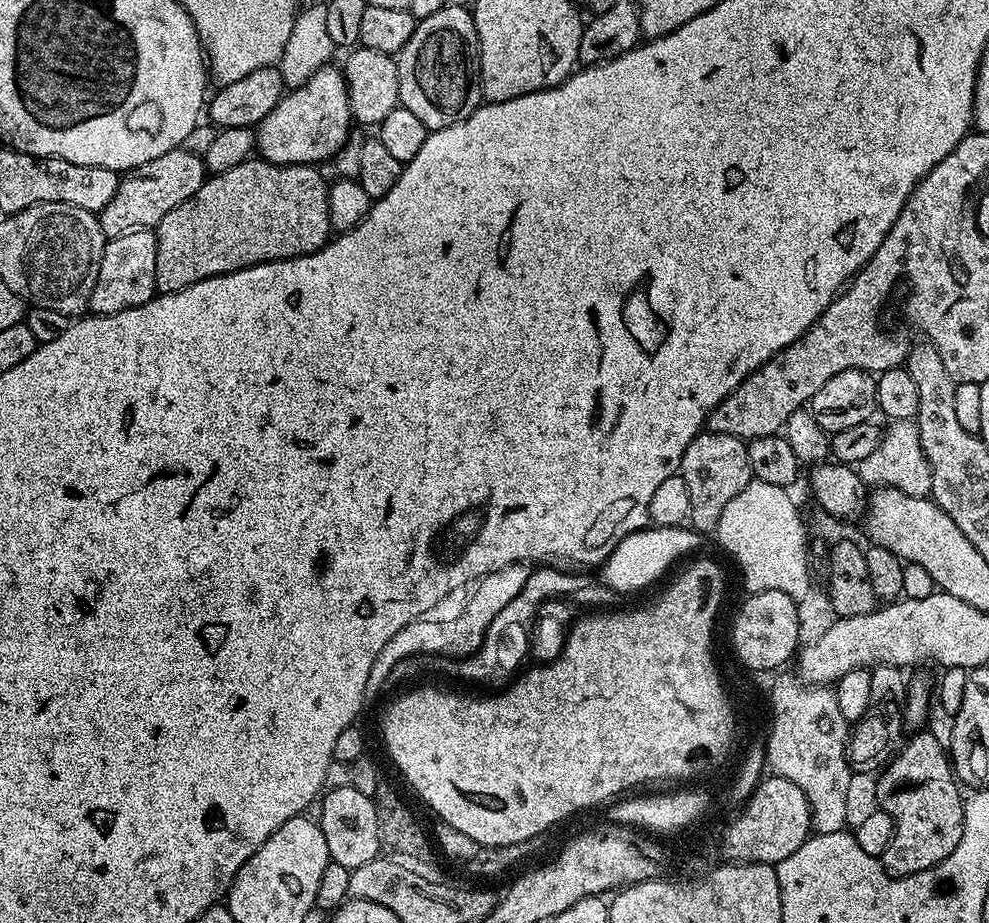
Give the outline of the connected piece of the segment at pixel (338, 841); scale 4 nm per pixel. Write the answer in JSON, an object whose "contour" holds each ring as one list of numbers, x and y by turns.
{"contour":[[349,786,325,791,319,804,318,823,322,834,326,834,328,859,331,863,354,869,358,866,366,866,366,862,375,860,381,855,382,841,376,801,373,797,362,794]]}

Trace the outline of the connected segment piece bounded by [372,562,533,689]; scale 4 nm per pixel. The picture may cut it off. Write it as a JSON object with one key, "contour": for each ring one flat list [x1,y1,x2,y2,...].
{"contour":[[513,562,505,568,493,568,484,576,473,579,471,584,461,587,459,591,446,594,446,598,442,598,438,606,427,608,424,616,398,630,396,640,391,640,392,644,384,648,384,656,380,656,380,660,376,660,376,668,372,668,372,684,379,684,383,689,394,666,407,656,473,656,480,650,490,622,494,622,494,617,512,599,518,598,518,590,526,586,526,578,530,578,532,571,527,563]]}

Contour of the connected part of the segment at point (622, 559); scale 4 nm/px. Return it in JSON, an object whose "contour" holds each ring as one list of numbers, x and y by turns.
{"contour":[[688,526,643,528,641,532,630,534,614,546,607,560,602,565,604,580,616,592,636,592,639,588,648,588,675,560,692,552,702,540,701,533]]}

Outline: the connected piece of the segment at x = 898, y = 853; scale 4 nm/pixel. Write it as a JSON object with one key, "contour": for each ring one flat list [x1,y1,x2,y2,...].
{"contour":[[917,731,898,752,883,765,884,773,876,784,876,800,896,823,894,838,890,838,890,846,886,846,882,857,884,871,889,876,909,876,932,868,958,846,964,825,964,796,952,771,949,753,934,740,933,734]]}

